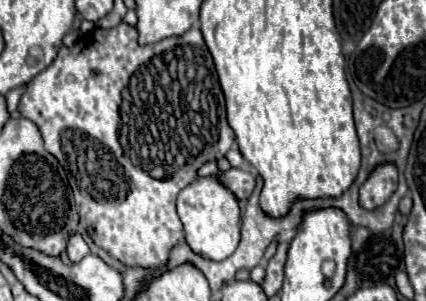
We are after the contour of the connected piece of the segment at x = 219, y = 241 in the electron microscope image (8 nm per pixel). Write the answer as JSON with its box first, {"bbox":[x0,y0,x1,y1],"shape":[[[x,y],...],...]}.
{"bbox":[177,176,241,260],"shape":[[[219,176],[197,178],[193,184],[183,188],[177,196],[177,214],[185,228],[185,240],[193,252],[211,260],[225,260],[235,252],[239,244],[241,210],[233,192],[219,182]]]}

